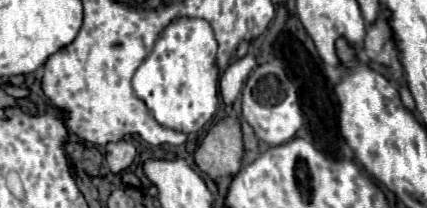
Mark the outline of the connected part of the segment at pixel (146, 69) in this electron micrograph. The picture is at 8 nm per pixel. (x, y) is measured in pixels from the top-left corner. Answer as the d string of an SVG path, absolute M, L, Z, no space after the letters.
M180 17L164 27L152 53L132 77L136 97L146 103L156 123L180 133L196 133L210 123L220 103L220 67L216 63L216 51L218 43L206 19Z

